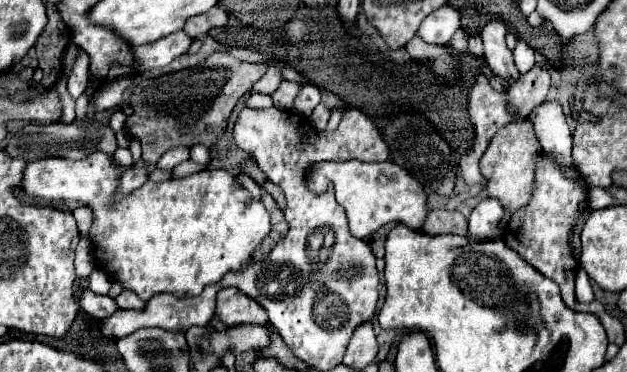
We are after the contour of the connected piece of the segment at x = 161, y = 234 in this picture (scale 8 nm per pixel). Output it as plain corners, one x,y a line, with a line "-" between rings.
92,152
82,160
68,160
68,158
44,158
44,160
36,160
32,164
26,166
24,170
24,182
22,182
22,190
26,196
30,198
44,198
44,200
76,200
82,202
84,206
88,206
92,210
92,228
90,228
90,238
94,244
94,258
98,264
98,268
102,268
112,280
118,280
122,284
122,288
136,292
144,302
148,302
154,294
174,294
178,298
190,298
190,296
198,296
208,284
216,284
228,270
240,270
250,258
252,252
260,246
260,242
268,236
270,232
270,216
262,204
262,200
254,200
252,194
238,182
236,176
232,176
226,170
202,170
196,172
192,176
184,176
184,178
170,178
164,182
146,182
144,186
132,190
130,194
124,196
116,196
116,190
120,188
120,176
122,170
112,166
112,158
104,152

